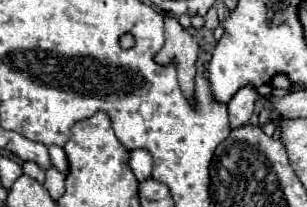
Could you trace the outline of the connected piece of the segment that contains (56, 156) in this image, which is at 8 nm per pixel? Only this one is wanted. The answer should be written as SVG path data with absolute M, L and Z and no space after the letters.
M52 144L48 150L50 150L52 166L58 168L62 174L66 174L66 172L68 172L68 162L66 162L66 154L64 154L64 150L62 150L60 146L54 146L54 144Z

